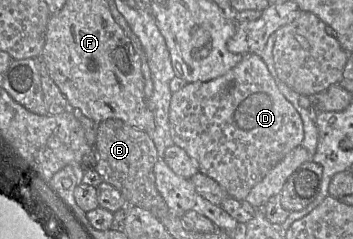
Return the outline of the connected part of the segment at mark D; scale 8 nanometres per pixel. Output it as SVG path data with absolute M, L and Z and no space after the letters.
M257 54L245 55L241 62L226 74L207 82L186 83L180 90L172 93L169 110L170 134L175 145L184 149L196 161L199 172L214 179L228 195L238 200L246 200L251 189L259 183L290 151L301 146L304 139L304 128L300 114L282 95L263 59Z

